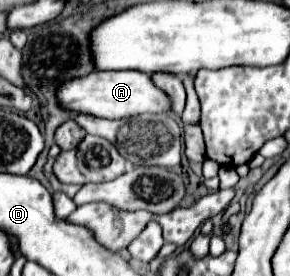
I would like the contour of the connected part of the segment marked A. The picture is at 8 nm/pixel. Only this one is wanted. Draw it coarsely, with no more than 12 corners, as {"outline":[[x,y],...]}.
{"outline":[[97,71],[59,103],[101,119],[171,111],[143,71]]}

